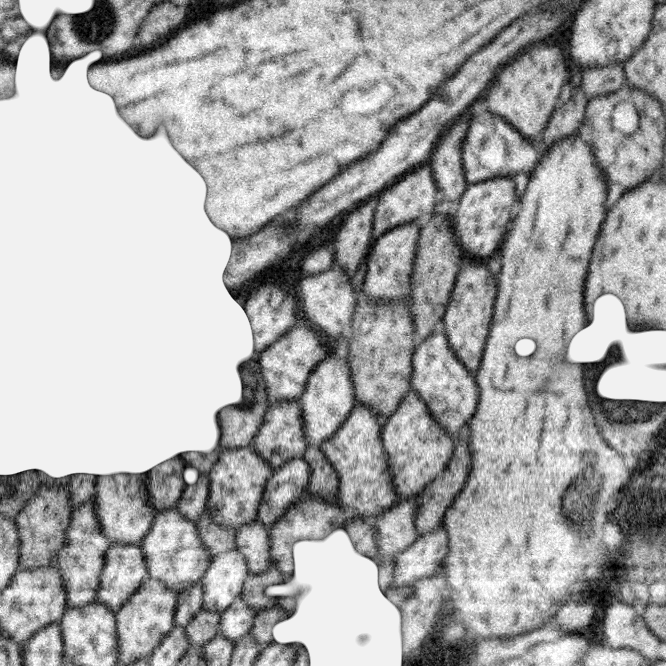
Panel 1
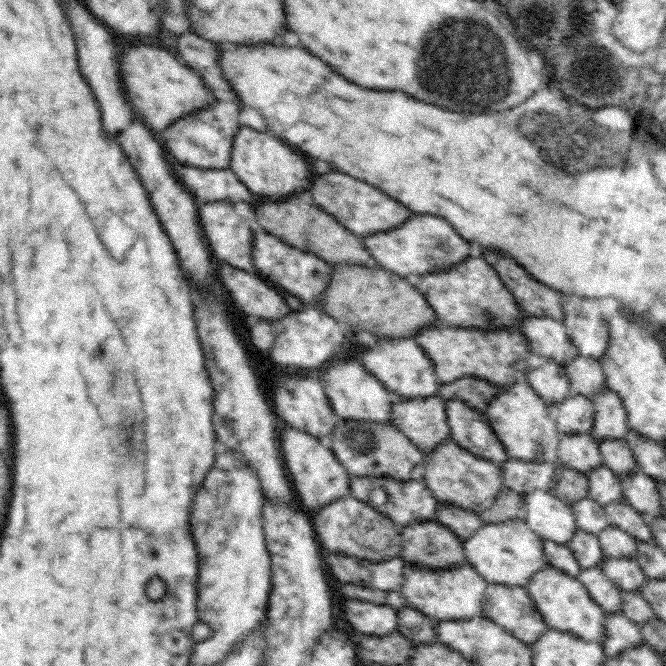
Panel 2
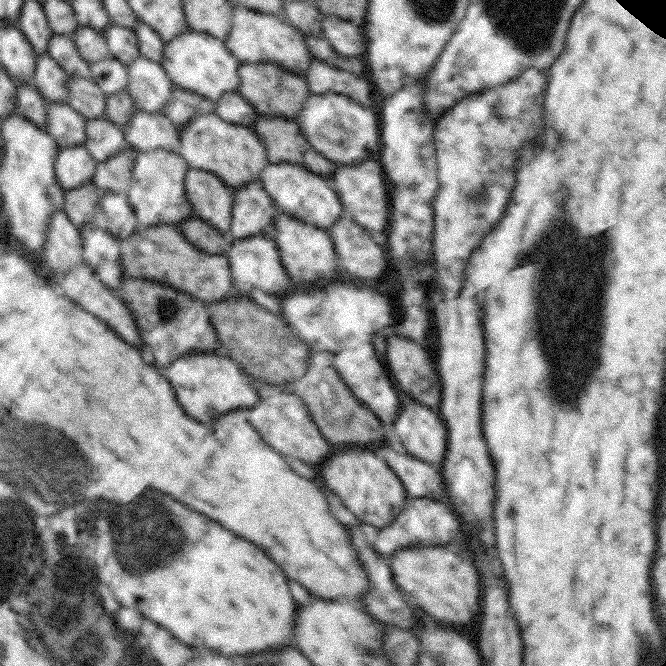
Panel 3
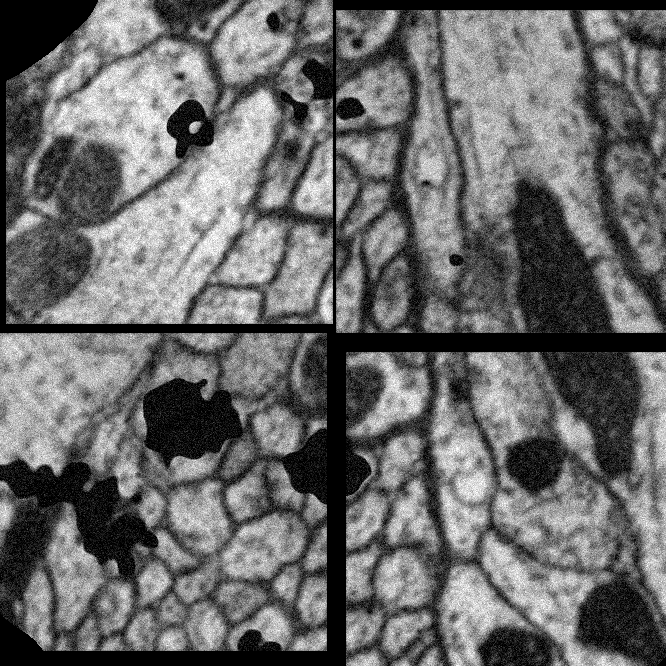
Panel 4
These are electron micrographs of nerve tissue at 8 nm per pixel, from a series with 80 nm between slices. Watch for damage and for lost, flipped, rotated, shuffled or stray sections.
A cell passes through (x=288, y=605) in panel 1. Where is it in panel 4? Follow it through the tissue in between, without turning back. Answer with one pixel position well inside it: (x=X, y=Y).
(x=153, y=580)

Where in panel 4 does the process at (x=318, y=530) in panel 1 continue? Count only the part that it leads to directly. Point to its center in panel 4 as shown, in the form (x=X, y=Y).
(x=196, y=517)

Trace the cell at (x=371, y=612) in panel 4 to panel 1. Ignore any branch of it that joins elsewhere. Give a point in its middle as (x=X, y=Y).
(x=168, y=473)

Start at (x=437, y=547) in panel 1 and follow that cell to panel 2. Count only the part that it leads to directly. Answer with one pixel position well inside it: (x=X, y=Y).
(x=585, y=325)

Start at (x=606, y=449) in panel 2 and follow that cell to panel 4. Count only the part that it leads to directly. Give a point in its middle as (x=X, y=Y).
(x=113, y=608)

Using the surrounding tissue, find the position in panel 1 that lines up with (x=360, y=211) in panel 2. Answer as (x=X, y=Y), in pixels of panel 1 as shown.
(x=458, y=325)

